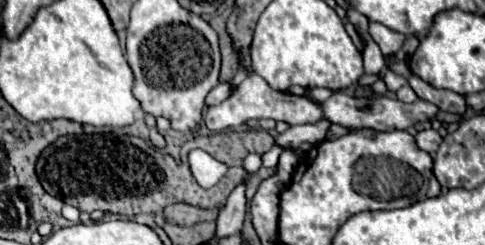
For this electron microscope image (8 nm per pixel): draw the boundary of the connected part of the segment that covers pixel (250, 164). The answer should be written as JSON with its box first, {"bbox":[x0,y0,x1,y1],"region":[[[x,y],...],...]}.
{"bbox":[244,153,262,175],"region":[[[252,153],[252,155],[248,155],[246,159],[244,159],[244,171],[248,173],[248,175],[254,175],[260,167],[262,167],[262,155],[260,153]]]}

